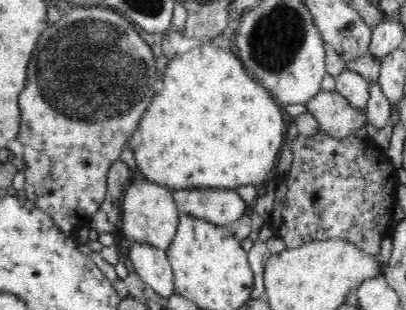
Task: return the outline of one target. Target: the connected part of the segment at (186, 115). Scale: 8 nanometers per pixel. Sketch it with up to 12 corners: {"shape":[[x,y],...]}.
{"shape":[[235,50],[172,58],[128,140],[141,178],[257,187],[288,117]]}

